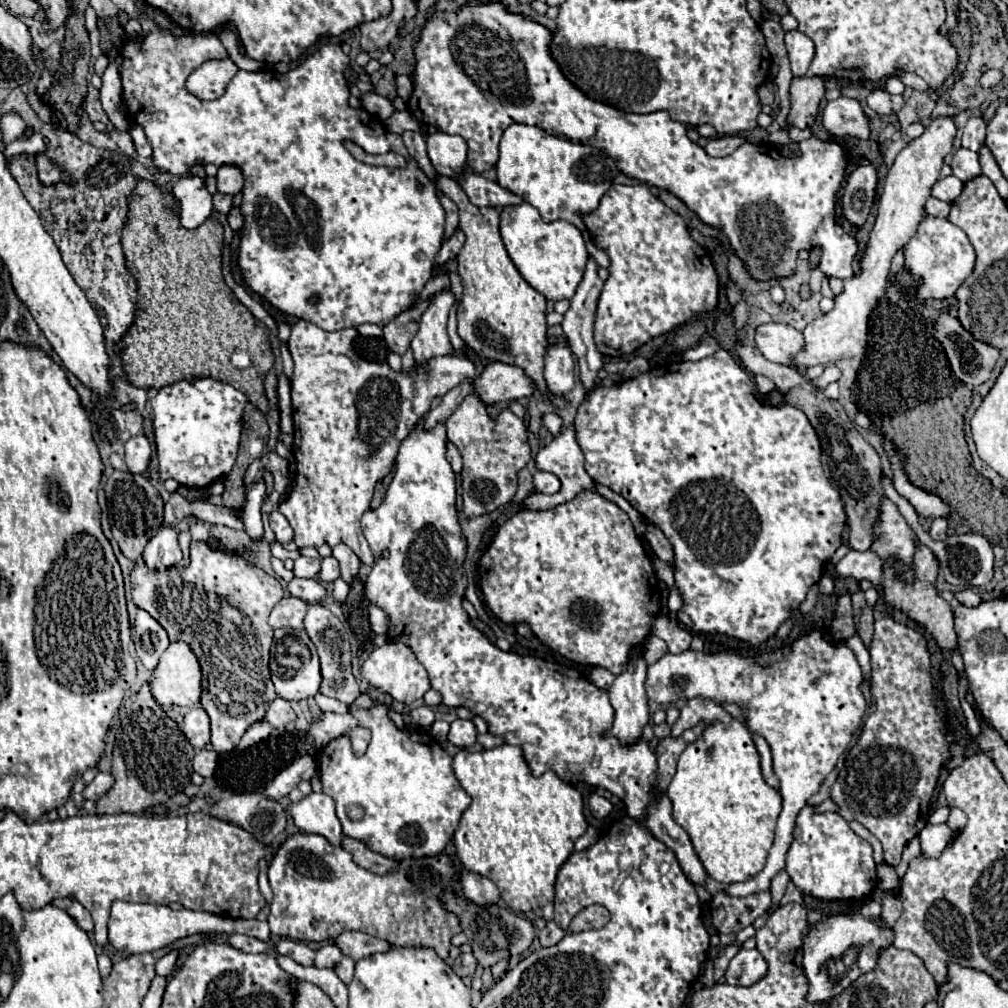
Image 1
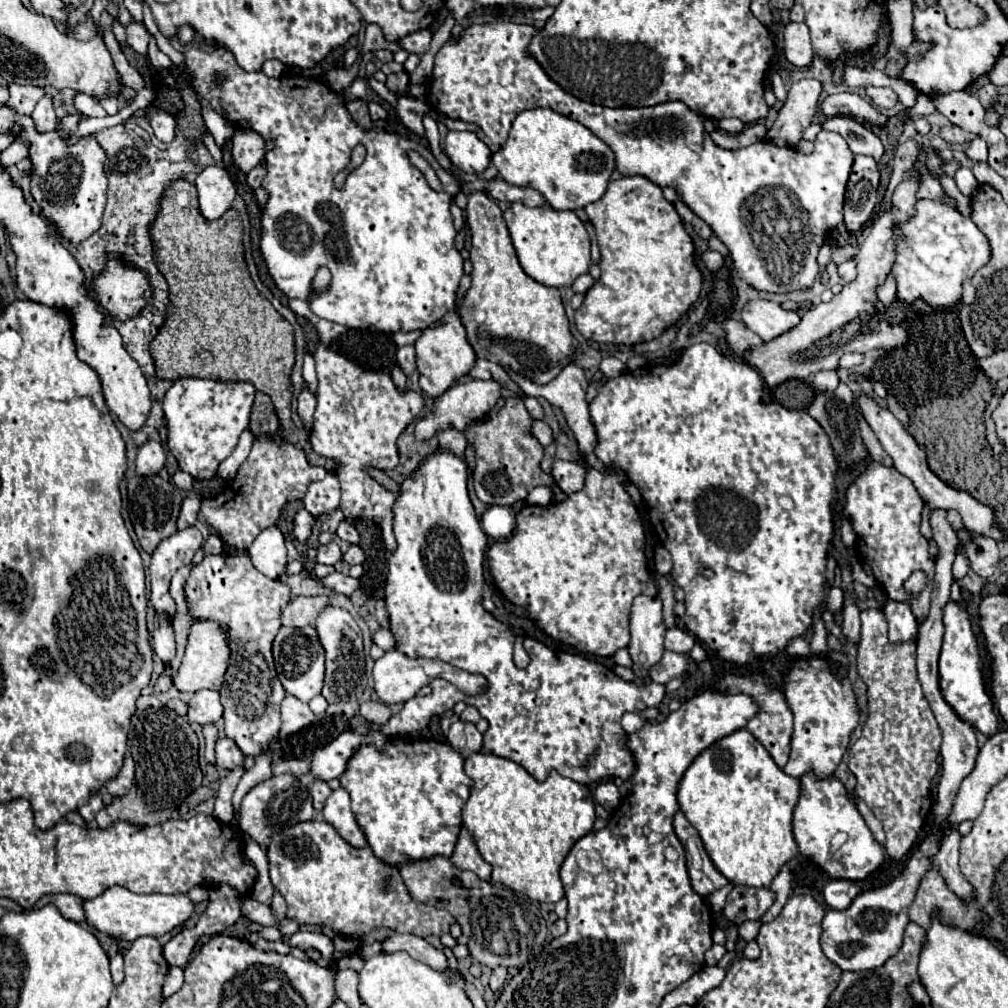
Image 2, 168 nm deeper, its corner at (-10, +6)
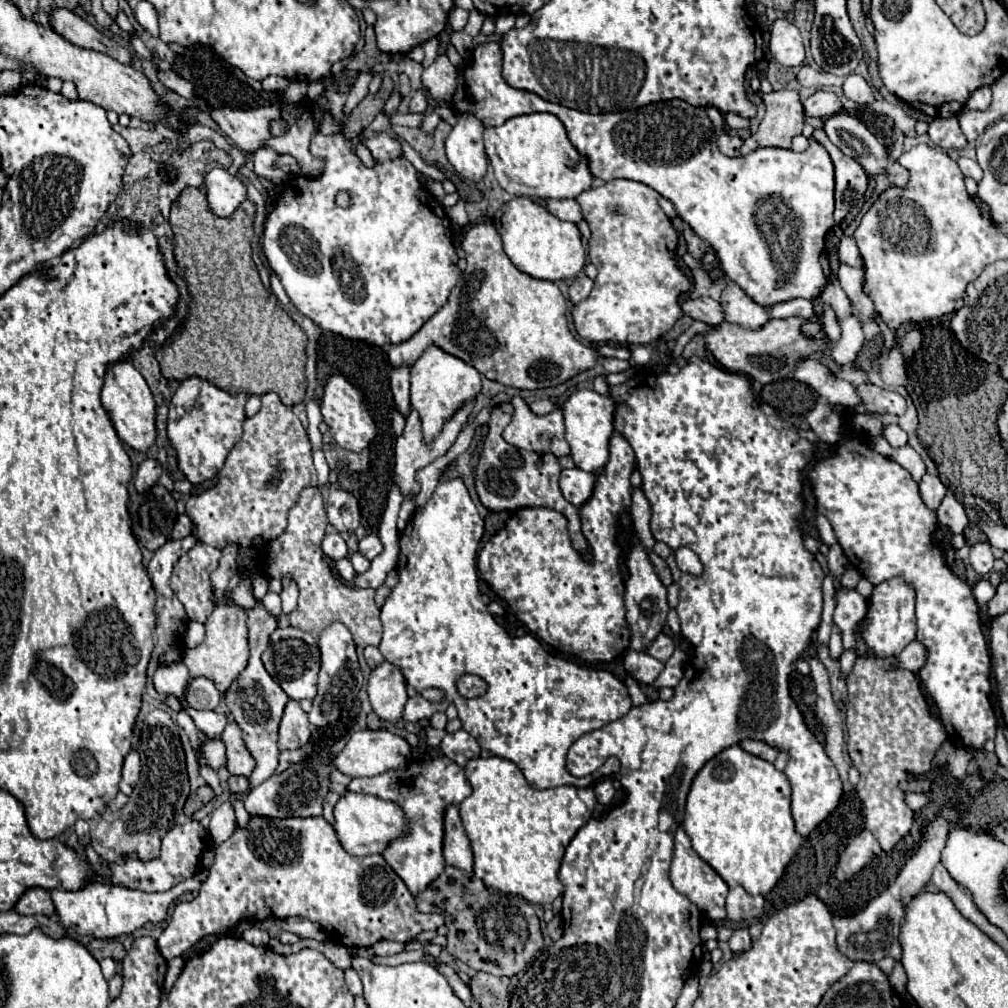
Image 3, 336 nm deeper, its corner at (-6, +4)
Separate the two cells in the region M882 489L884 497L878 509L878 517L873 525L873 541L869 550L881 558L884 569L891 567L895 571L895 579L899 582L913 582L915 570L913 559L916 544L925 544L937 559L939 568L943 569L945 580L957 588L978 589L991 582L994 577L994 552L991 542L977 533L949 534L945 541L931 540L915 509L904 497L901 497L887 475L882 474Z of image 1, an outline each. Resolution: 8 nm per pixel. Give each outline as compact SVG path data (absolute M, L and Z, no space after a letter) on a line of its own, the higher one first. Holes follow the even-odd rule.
M882 474L882 489L884 496L887 496L889 500L897 504L897 508L900 509L903 518L908 521L909 525L913 528L913 532L916 533L917 543L925 544L929 547L937 559L939 568L943 569L945 580L949 585L956 586L957 588L972 588L978 589L981 586L985 586L991 582L994 577L994 552L991 542L977 533L966 534L949 534L945 541L937 542L931 540L928 532L926 532L922 523L919 521L919 516L915 512L915 509L904 497L901 497L893 485L893 481L887 475Z
M884 496L873 525L873 541L869 550L881 558L884 569L891 567L899 582L913 582L913 559L917 538L913 528L903 518L897 504Z

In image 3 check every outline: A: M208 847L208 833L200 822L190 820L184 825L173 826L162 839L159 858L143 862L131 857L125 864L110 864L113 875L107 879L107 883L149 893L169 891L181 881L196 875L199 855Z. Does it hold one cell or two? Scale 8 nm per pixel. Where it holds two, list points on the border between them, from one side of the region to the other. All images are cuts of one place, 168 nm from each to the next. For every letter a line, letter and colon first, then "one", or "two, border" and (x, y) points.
A: one

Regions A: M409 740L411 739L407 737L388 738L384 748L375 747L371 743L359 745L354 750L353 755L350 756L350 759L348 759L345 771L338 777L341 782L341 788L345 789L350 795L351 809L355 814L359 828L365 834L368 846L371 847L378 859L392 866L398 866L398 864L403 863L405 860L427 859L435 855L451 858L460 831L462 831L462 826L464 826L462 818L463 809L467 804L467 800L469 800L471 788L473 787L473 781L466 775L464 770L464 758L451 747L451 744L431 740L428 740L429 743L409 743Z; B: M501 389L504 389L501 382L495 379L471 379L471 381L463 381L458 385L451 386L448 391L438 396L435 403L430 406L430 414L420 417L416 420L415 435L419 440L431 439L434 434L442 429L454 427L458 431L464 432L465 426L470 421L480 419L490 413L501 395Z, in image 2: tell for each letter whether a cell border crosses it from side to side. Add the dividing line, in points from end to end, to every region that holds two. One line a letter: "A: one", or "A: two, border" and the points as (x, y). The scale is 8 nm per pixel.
A: one
B: one

